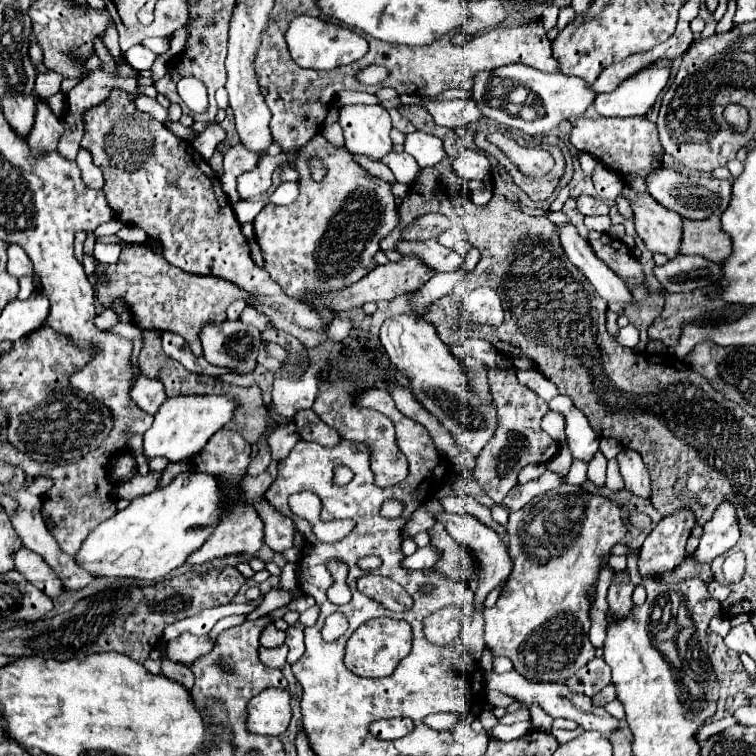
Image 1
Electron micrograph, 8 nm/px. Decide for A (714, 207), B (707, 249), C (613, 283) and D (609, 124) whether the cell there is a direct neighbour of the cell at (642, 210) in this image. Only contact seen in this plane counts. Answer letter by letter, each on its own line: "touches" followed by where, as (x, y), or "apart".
A: touches (663, 205)
B: touches (681, 236)
C: apart
D: touches (635, 189)

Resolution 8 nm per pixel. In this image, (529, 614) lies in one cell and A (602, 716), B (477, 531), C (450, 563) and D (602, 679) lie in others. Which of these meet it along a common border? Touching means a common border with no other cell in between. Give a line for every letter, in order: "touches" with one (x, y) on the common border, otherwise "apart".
A: touches (536, 681)
B: touches (510, 558)
C: apart
D: touches (579, 669)

